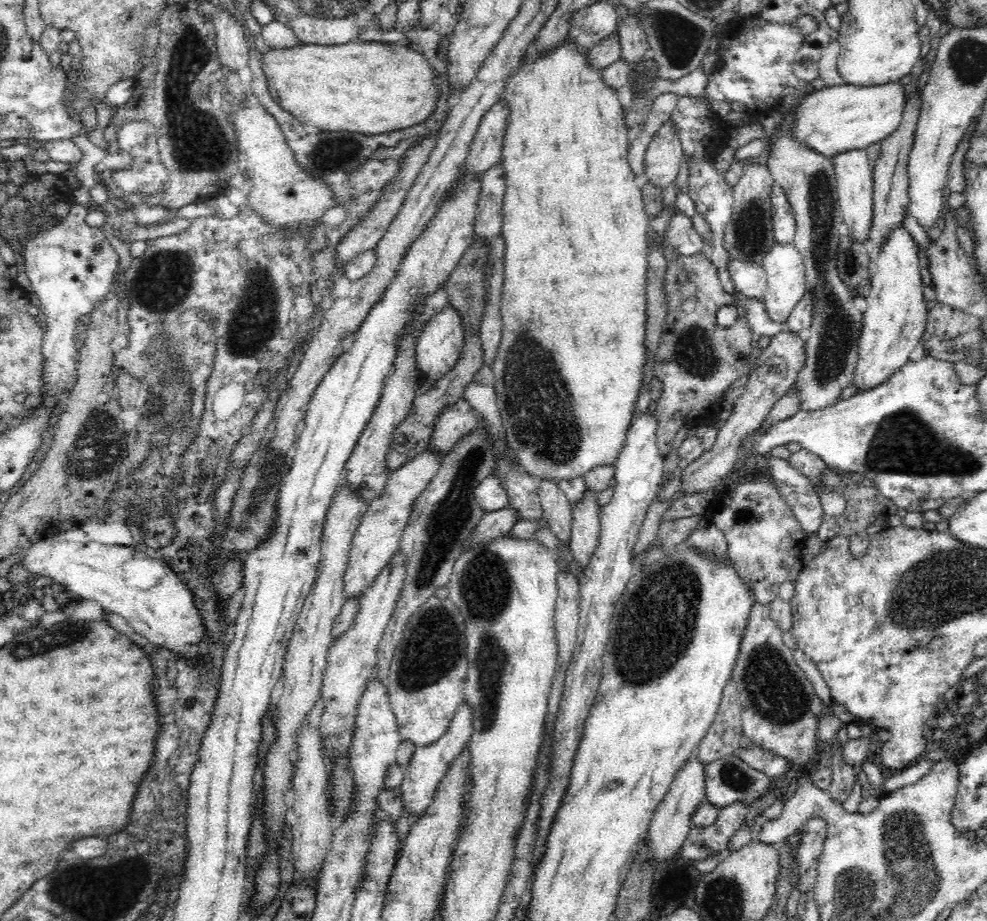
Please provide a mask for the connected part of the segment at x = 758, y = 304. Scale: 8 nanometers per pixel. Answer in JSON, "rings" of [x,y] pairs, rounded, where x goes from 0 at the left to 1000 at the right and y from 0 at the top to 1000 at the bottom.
{"rings":[[[748,317],[743,319],[743,321],[745,321],[744,326],[748,327],[750,331],[749,334],[757,344],[760,357],[764,363],[768,363],[770,366],[780,366],[782,368],[786,363],[797,358],[795,353],[783,350],[778,344],[773,326],[760,325]]]}

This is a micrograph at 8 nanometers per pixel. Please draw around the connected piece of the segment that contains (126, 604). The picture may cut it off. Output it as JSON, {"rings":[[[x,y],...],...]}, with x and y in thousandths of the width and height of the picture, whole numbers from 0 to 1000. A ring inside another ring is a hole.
{"rings":[[[73,572],[36,587],[23,598],[23,605],[18,612],[26,617],[31,624],[41,625],[42,630],[44,626],[51,626],[57,634],[63,634],[71,645],[95,651],[104,662],[125,669],[129,678],[154,700],[168,702],[175,707],[176,711],[199,713],[201,701],[207,693],[207,679],[197,657],[197,646],[174,620],[172,613],[146,594],[103,591],[89,585],[82,572]]]}

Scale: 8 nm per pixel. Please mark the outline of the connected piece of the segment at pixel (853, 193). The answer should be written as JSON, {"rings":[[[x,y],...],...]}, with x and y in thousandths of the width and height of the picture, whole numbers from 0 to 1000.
{"rings":[[[863,162],[859,165],[851,165],[843,169],[847,188],[847,202],[851,220],[851,233],[859,246],[859,255],[862,261],[870,264],[877,263],[883,248],[884,218],[884,181],[879,172],[877,162]]]}

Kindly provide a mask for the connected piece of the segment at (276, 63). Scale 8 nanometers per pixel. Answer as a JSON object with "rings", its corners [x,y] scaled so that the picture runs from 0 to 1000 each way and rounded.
{"rings":[[[357,43],[352,47],[337,49],[308,48],[287,53],[270,53],[266,56],[265,74],[271,85],[272,99],[276,102],[276,107],[280,110],[290,122],[293,122],[304,136],[315,135],[322,137],[328,142],[353,142],[363,143],[370,147],[391,145],[403,139],[413,139],[417,135],[430,132],[442,117],[442,106],[444,106],[444,91],[440,90],[442,85],[440,74],[434,69],[433,63],[426,56],[413,51],[410,47],[389,47],[385,45]]]}

